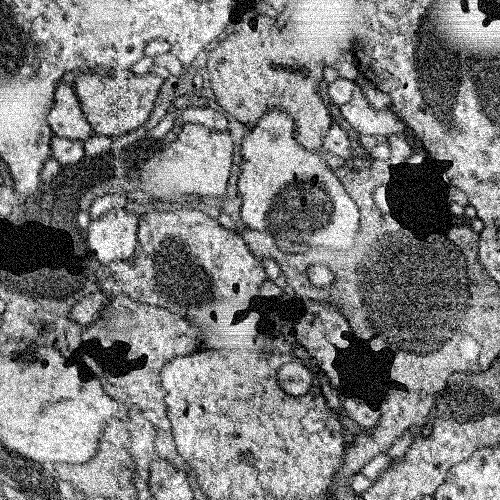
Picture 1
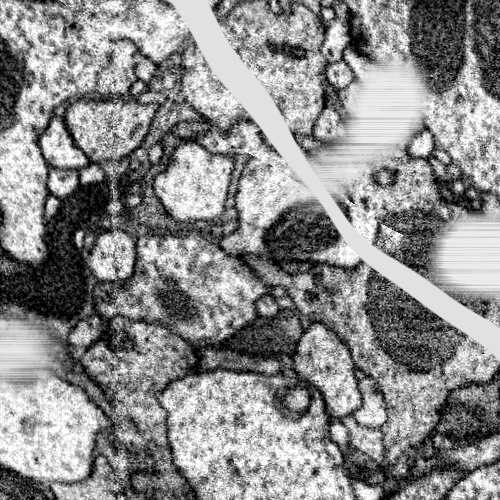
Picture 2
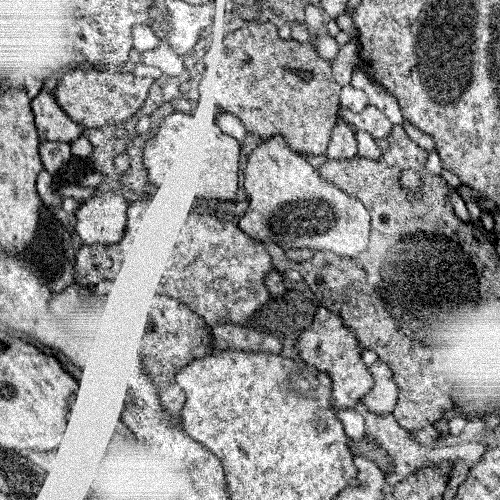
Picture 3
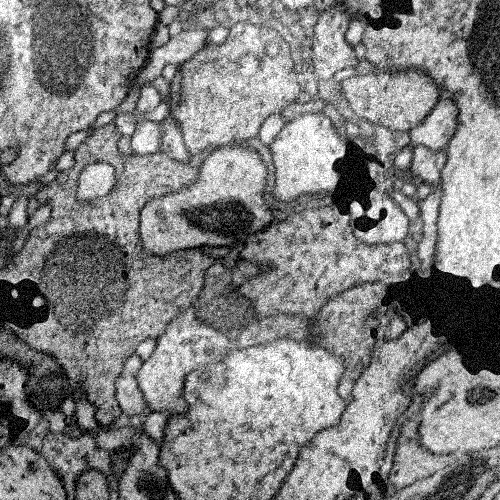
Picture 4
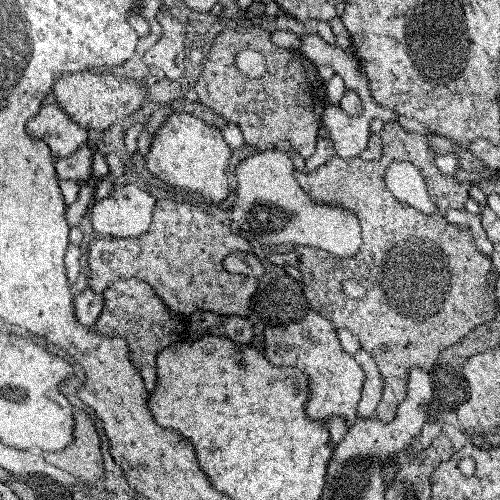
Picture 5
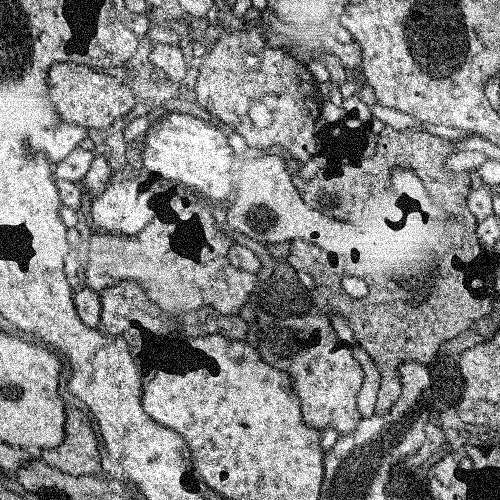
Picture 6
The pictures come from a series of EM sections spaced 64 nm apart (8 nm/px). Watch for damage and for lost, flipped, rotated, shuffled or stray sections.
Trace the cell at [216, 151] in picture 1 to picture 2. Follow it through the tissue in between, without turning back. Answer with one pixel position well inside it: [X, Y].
[194, 187]

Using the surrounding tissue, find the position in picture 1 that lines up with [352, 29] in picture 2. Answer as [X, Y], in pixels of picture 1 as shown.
[354, 50]

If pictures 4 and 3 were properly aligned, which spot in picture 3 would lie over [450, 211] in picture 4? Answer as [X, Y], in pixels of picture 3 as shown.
[33, 206]

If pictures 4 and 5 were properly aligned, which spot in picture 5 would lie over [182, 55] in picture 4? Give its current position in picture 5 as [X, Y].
[317, 55]

